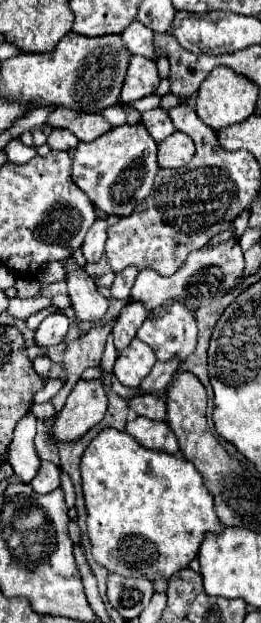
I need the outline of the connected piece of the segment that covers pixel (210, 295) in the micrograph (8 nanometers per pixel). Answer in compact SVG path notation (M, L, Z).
M231 238L215 248L201 248L191 252L185 264L169 278L159 276L155 270L141 270L135 280L135 286L131 288L131 300L143 302L147 310L159 308L165 300L177 300L177 302L185 302L187 310L195 312L197 308L213 304L221 296L225 296L233 288L235 280L241 276L243 266L245 264L239 242Z

